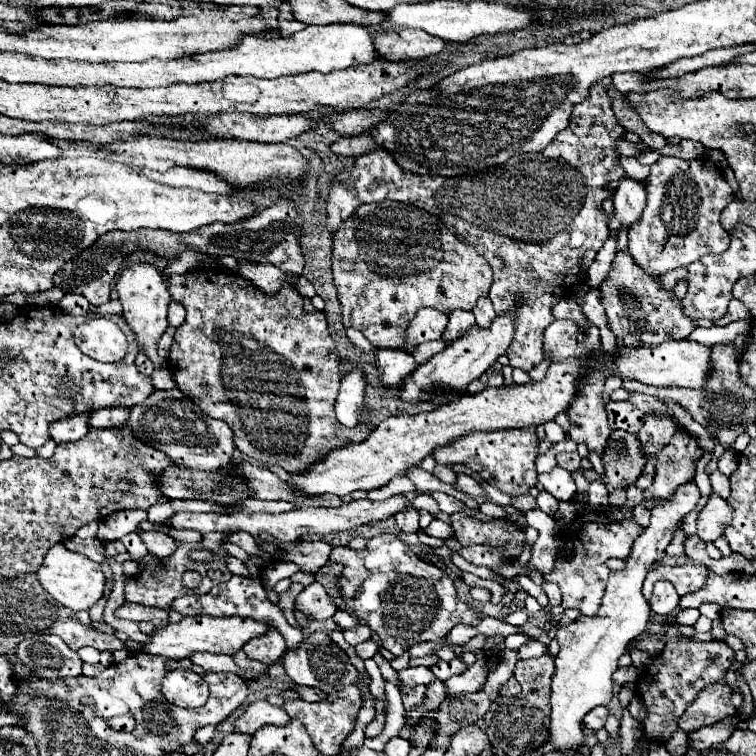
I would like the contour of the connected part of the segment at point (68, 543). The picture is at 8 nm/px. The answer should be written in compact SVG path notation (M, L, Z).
M70 537L64 541L64 547L68 551L74 551L74 553L80 553L96 563L102 563L104 561L104 545L98 541L98 539L80 539L80 537Z

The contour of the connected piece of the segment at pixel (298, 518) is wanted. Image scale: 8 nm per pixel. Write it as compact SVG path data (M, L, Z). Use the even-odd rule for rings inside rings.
M394 495L386 501L370 501L370 499L358 499L352 503L342 503L336 509L294 509L288 513L232 513L232 515L224 515L224 513L176 513L172 515L172 527L174 529L196 529L202 535L210 533L210 531L246 531L250 535L258 535L258 533L268 533L272 535L276 541L298 541L304 535L310 533L336 533L336 531L344 531L344 529L354 529L358 525L366 525L372 521L384 521L400 511L406 511L410 505L410 501L404 495Z

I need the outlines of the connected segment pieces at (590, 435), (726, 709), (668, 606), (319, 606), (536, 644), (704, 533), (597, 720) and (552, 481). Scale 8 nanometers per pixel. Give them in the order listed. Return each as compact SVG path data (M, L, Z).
M594 383L594 387L586 387L586 395L582 395L582 399L576 399L574 407L570 407L570 411L566 413L572 421L570 437L582 437L588 449L600 455L610 437L604 401L600 399L602 389L604 383Z
M720 683L706 685L698 693L698 699L684 711L684 715L678 723L680 729L684 733L692 733L700 727L714 725L722 719L736 715L736 707L730 703L730 695L732 695L732 689L726 683L724 685L720 685Z
M658 581L658 583L654 585L652 597L650 597L652 613L666 617L666 615L674 613L674 609L678 607L678 601L680 601L680 595L678 595L676 589L672 587L672 583L668 583L668 581Z
M312 583L304 587L304 591L296 599L296 609L302 613L310 613L314 619L330 619L338 609L342 609L338 603L330 601L326 595L326 589L320 583Z
M530 639L518 649L520 659L532 659L532 657L540 657L544 653L548 653L548 647L544 643L540 643L538 639Z
M710 495L706 507L698 513L698 531L696 535L704 541L716 541L720 537L720 533L724 531L726 523L730 523L730 505L718 497L718 495Z
M594 707L594 711L590 711L590 713L582 719L582 723L584 723L586 729L598 731L598 729L604 727L606 717L608 717L608 709L606 709L606 707Z
M556 467L556 469L548 471L548 473L542 473L538 477L538 481L542 483L544 491L554 495L558 501L570 501L574 497L574 493L576 493L576 485L574 485L572 475L562 467Z

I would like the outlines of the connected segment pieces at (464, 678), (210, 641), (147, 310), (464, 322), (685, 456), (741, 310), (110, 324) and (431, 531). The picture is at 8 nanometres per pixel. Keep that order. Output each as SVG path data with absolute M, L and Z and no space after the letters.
M476 651L476 663L472 667L468 667L460 677L450 677L448 681L444 681L446 685L446 693L448 695L456 695L456 693L468 693L468 691L478 691L488 675L488 667L486 667L486 657L482 651Z
M196 615L196 617L184 617L180 623L170 623L164 629L158 629L150 635L150 643L142 647L142 653L162 655L170 659L186 659L196 651L210 651L210 653L222 653L222 655L234 655L238 649L244 647L254 637L264 635L270 629L266 621L250 619L250 617L210 617L210 615Z
M146 263L134 265L120 275L116 289L118 289L118 295L120 295L120 303L124 307L122 317L126 319L126 323L134 331L134 335L138 339L138 347L148 355L148 359L152 361L155 370L165 368L164 362L157 353L157 345L162 333L168 329L170 293L168 293L168 289L166 289L166 285L160 277L160 271L154 265L146 265Z
M454 309L450 313L450 321L448 321L448 329L446 329L446 335L444 335L444 341L454 341L458 339L460 335L464 335L466 331L470 331L474 327L474 315L472 311L460 311L460 309Z
M678 429L674 439L656 455L656 473L652 485L644 489L644 503L666 499L678 485L694 481L694 467L700 457L698 441L684 429Z
M732 299L732 303L728 305L726 315L720 317L720 319L716 319L714 325L718 325L718 327L726 327L728 323L732 323L732 321L736 321L736 319L750 319L750 317L748 317L748 311L746 311L744 303L738 303L738 299Z
M106 317L88 319L74 329L74 341L78 349L102 363L114 363L126 353L126 335L118 325Z
M434 519L426 529L422 529L426 535L430 535L430 537L440 537L440 539L448 539L448 537L452 537L452 527L448 525L448 523L444 523L444 521L438 521L438 519Z

